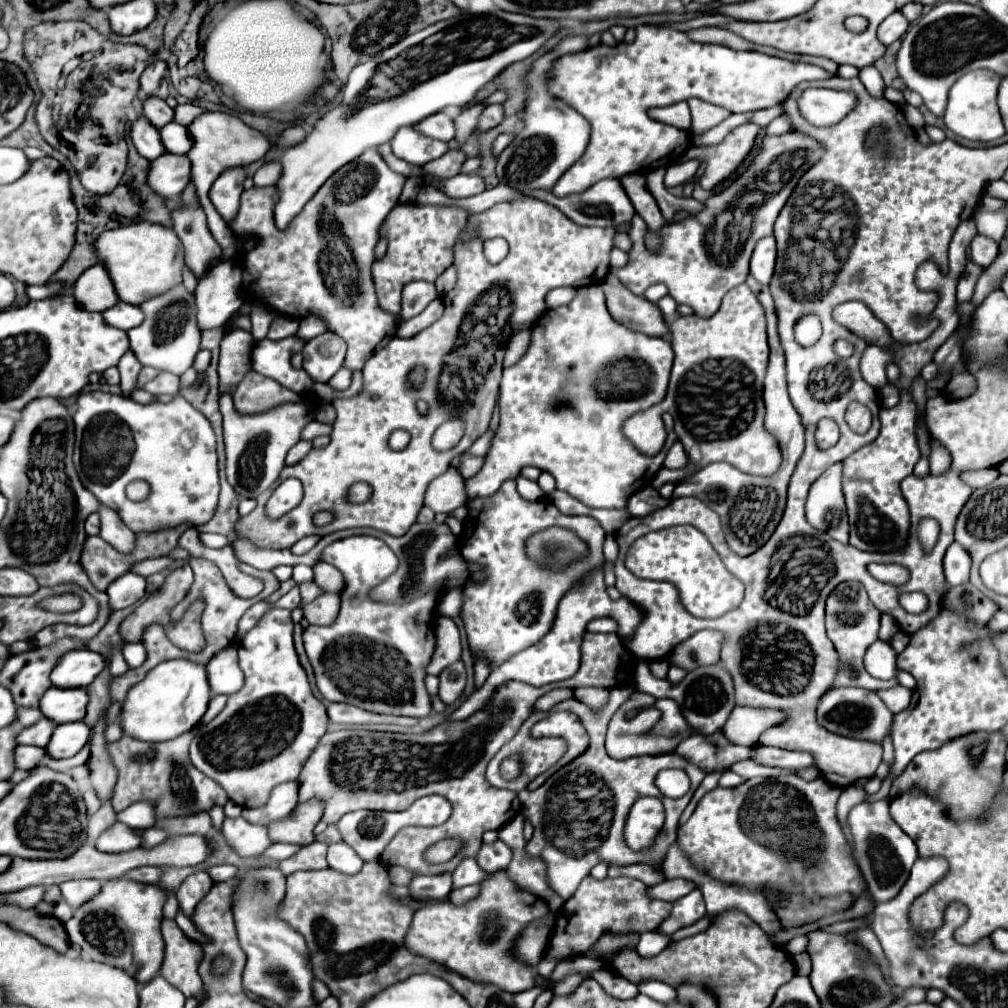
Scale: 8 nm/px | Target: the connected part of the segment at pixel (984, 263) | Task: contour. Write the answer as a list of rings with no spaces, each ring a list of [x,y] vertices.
[[[979,233],[970,244],[971,258],[984,268],[992,264],[997,254],[999,254],[999,244]]]

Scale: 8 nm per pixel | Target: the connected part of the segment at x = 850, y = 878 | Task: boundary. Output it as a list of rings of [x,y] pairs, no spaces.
[[[782,772],[772,778],[750,778],[736,788],[714,788],[698,802],[690,820],[680,826],[678,842],[696,868],[722,882],[762,888],[764,892],[802,892],[810,898],[838,896],[844,892],[858,898],[866,890],[866,884],[852,860],[850,846],[836,818],[840,792],[838,786],[826,782],[822,776],[808,782],[792,772]]]

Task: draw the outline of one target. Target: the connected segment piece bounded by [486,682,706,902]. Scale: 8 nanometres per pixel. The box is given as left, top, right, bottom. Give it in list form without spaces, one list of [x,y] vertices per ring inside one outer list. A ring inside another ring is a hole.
[[[630,682],[626,686],[612,688],[608,706],[604,710],[600,710],[600,712],[592,712],[588,706],[584,706],[576,698],[564,700],[564,702],[560,702],[560,704],[556,704],[552,708],[552,712],[566,710],[566,712],[576,714],[580,718],[582,726],[588,732],[590,746],[586,748],[586,754],[580,754],[576,760],[566,764],[564,770],[558,770],[556,774],[552,774],[538,790],[534,790],[534,792],[526,790],[528,782],[532,778],[536,778],[536,774],[546,772],[566,752],[564,740],[558,740],[558,738],[536,740],[536,738],[530,738],[530,729],[534,724],[546,717],[544,712],[533,712],[522,724],[518,734],[499,750],[498,754],[490,760],[488,768],[486,768],[486,778],[492,786],[517,793],[521,802],[520,813],[524,818],[528,818],[532,822],[532,826],[534,826],[534,836],[532,836],[532,840],[526,846],[528,854],[544,858],[544,862],[548,866],[550,884],[563,898],[564,902],[574,895],[578,884],[602,860],[614,864],[614,866],[626,866],[626,864],[636,864],[636,862],[644,862],[644,864],[656,866],[658,862],[662,862],[666,858],[668,846],[676,840],[678,818],[680,818],[682,810],[686,808],[686,804],[690,802],[694,790],[700,786],[700,782],[706,776],[706,772],[702,768],[686,762],[686,758],[682,758],[678,754],[636,756],[636,758],[628,758],[628,760],[614,760],[614,758],[610,758],[606,754],[606,750],[604,750],[606,726],[608,726],[612,714],[618,710],[618,706],[622,706],[630,698],[631,692],[636,692],[634,682]],[[510,754],[520,754],[520,758],[522,758],[522,776],[512,780],[512,782],[506,782],[506,780],[500,778],[500,762],[506,756],[510,756]],[[664,768],[682,768],[690,776],[692,786],[682,798],[678,798],[678,800],[666,798],[654,786],[656,774],[660,770],[664,770]],[[602,796],[614,796],[614,808],[608,808],[608,804],[604,802]],[[640,796],[656,796],[658,800],[662,800],[664,812],[666,812],[666,820],[664,820],[664,826],[658,832],[658,838],[656,838],[656,842],[654,842],[654,846],[650,850],[632,852],[626,846],[626,840],[624,840],[624,824],[626,824],[626,812],[630,812],[630,806]]]

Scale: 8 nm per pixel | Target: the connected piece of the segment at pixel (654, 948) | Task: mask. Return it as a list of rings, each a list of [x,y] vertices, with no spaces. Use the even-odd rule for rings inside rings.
[[[644,932],[640,936],[636,952],[640,958],[652,958],[652,956],[660,954],[668,944],[670,944],[670,936],[664,936],[658,932]]]

